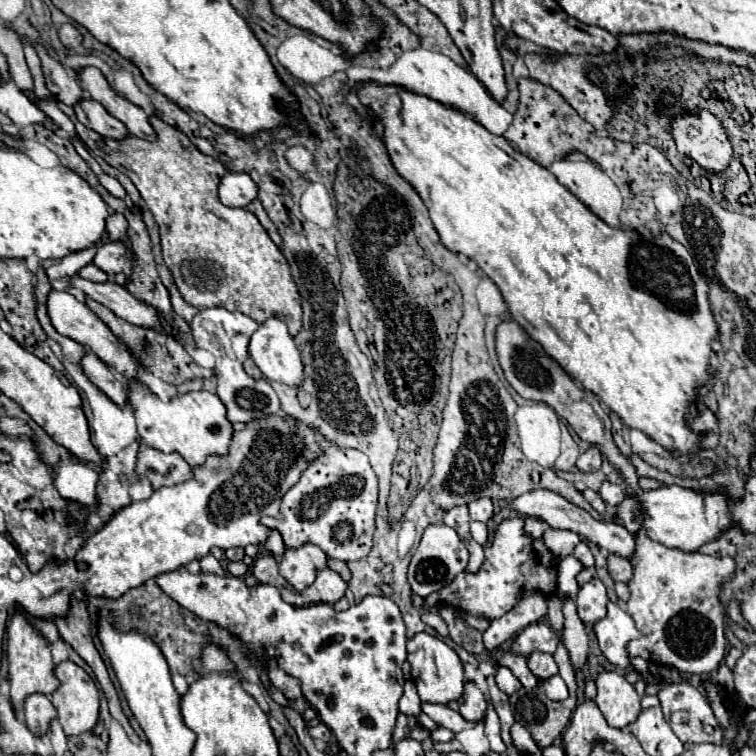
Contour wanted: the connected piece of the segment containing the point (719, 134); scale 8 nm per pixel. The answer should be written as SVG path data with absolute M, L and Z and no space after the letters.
M703 109L699 115L693 111L687 111L685 115L671 117L671 135L675 139L677 151L691 157L705 171L723 173L733 159L733 147L729 143L729 137L727 137L723 123L707 109Z

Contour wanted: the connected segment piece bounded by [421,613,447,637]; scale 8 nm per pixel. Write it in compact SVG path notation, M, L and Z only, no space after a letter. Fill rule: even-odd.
M425 613L425 615L421 615L421 619L423 619L425 625L433 627L441 637L447 637L447 625L445 625L445 621L439 617L439 613Z

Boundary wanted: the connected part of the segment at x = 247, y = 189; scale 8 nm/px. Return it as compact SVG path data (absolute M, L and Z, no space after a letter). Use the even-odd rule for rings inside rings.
M227 173L219 183L219 201L227 207L247 207L257 199L257 185L247 173Z

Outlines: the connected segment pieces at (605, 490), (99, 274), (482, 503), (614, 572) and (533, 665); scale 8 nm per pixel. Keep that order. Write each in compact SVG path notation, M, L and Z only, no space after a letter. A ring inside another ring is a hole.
M603 483L603 487L599 489L599 495L609 507L617 507L625 499L623 489L619 485L613 485L613 483Z
M87 265L85 269L79 271L79 275L81 275L83 279L95 281L95 283L105 283L105 281L107 281L107 273L103 273L101 269L95 269L95 265Z
M489 497L475 499L475 501L471 501L467 507L469 507L471 519L475 519L475 521L483 521L483 523L485 523L485 521L491 519L491 515L493 515L493 503L491 503Z
M611 553L607 557L607 565L609 565L609 573L613 577L613 581L623 581L627 583L631 579L631 563L625 557L619 557L615 553Z
M533 653L527 661L531 673L537 677L537 679L549 679L553 675L557 675L557 665L553 661L553 655L549 653Z

